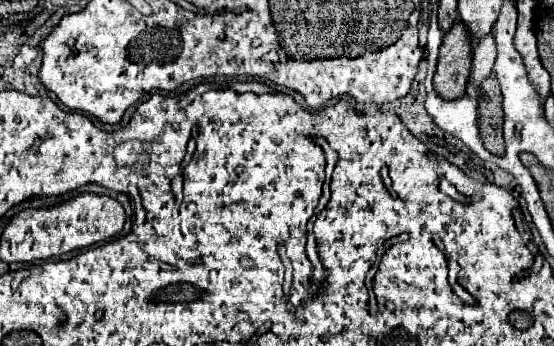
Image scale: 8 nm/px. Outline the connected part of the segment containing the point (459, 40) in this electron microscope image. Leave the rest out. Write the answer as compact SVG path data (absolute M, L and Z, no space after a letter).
M457 22L443 38L439 48L437 72L433 88L445 100L457 100L465 94L471 68L471 40L461 22Z

